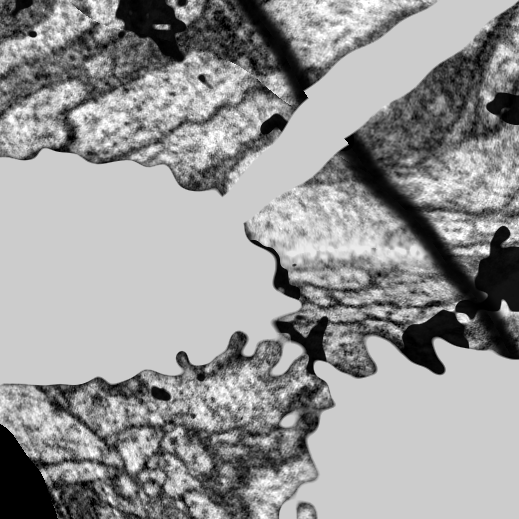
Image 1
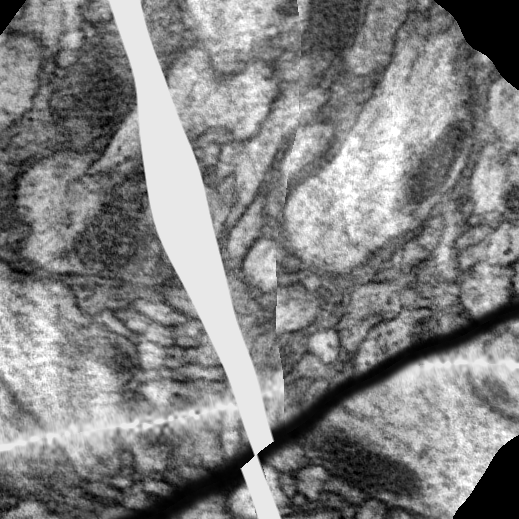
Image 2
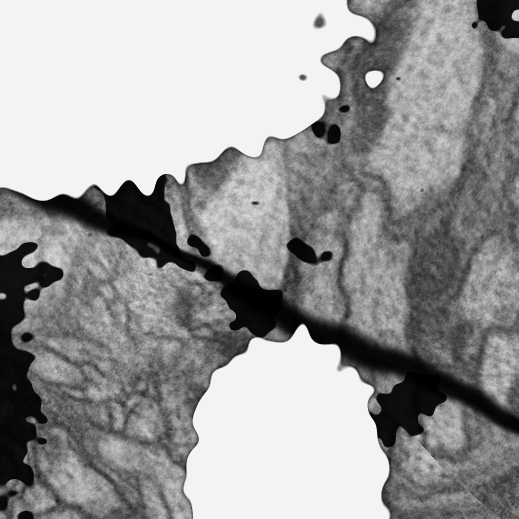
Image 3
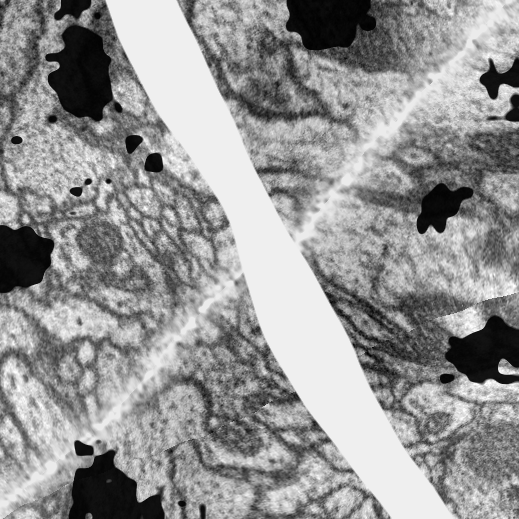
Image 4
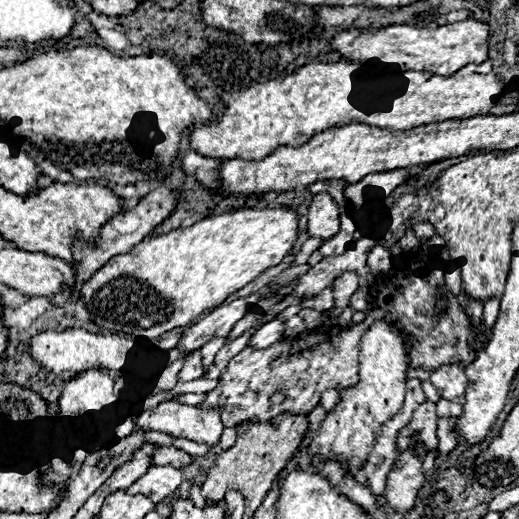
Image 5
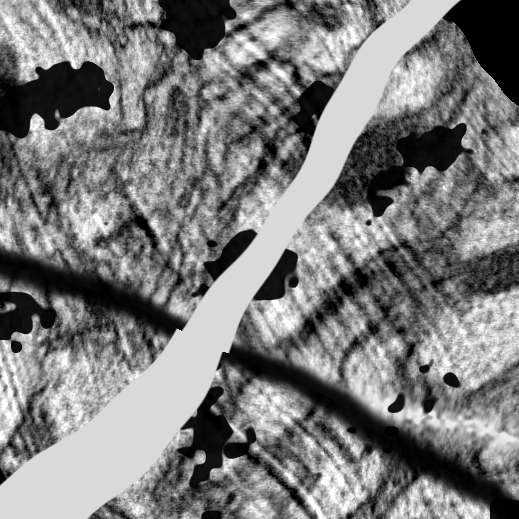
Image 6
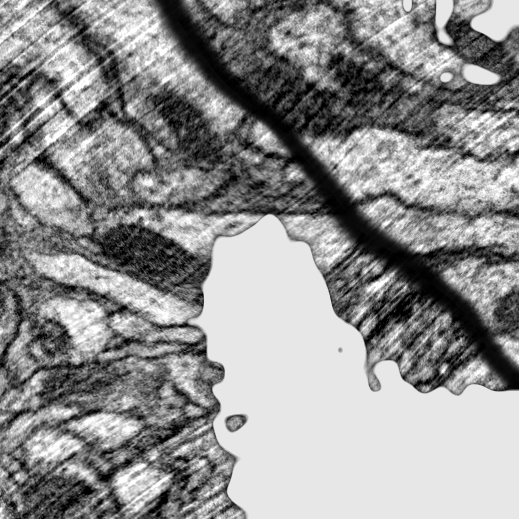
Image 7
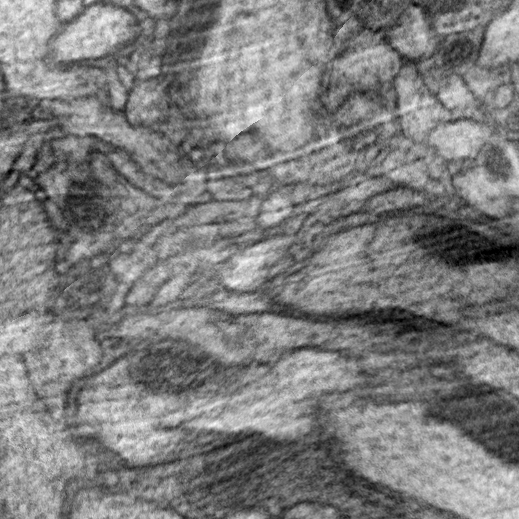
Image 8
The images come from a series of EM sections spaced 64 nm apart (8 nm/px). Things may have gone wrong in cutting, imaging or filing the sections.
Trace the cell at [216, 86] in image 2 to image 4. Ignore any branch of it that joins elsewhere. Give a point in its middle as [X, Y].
[372, 101]

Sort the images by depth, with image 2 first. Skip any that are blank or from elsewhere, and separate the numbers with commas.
2, 8, 4, 6, 1, 3, 5, 7

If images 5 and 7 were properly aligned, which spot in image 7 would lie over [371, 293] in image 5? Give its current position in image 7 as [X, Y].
[379, 319]

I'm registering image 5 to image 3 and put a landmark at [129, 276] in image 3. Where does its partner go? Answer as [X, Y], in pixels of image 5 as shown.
[292, 393]

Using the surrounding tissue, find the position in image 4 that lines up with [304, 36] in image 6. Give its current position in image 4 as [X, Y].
[409, 417]

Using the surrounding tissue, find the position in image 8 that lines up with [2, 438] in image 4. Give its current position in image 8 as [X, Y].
[59, 0]

